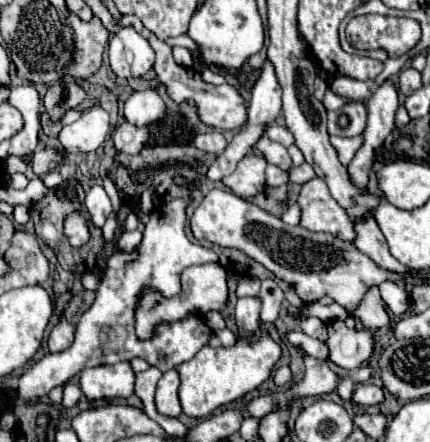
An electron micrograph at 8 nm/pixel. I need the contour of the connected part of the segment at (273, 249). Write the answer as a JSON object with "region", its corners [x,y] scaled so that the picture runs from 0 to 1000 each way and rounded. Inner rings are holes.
{"region":[[[493,428],[474,446],[474,455],[451,473],[442,491],[442,518],[456,541],[567,568],[577,581],[633,613],[647,631],[688,649],[688,663],[707,686],[740,681],[744,672],[763,667],[809,708],[819,708],[856,645],[879,645],[898,631],[930,631],[916,618],[884,609],[823,554],[781,545],[781,536],[763,536],[763,527],[716,527],[716,518],[698,518],[698,509],[674,514],[647,491],[521,428]]]}

